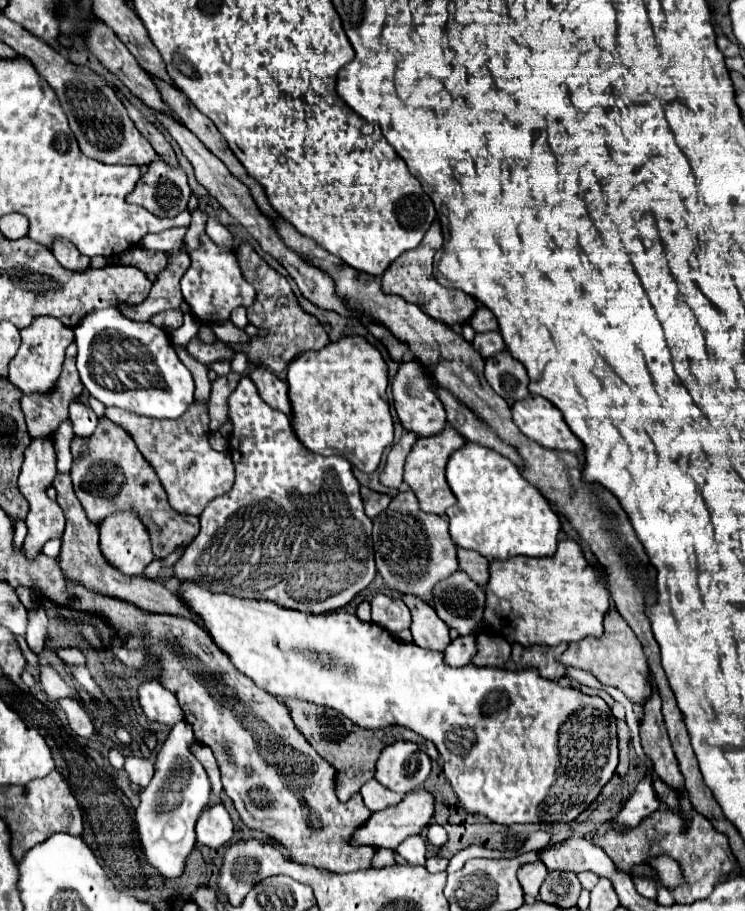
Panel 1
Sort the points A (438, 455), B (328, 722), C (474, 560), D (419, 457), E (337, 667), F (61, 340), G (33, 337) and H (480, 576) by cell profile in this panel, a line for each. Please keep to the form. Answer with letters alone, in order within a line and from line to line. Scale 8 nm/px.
A D
B
C H
E
F G

